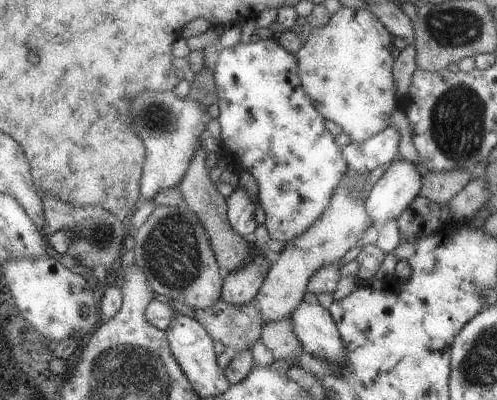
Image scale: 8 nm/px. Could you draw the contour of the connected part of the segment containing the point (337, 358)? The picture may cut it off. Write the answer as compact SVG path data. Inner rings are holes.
M302 300L290 316L303 351L327 360L333 372L339 374L345 358L345 344L329 309Z

